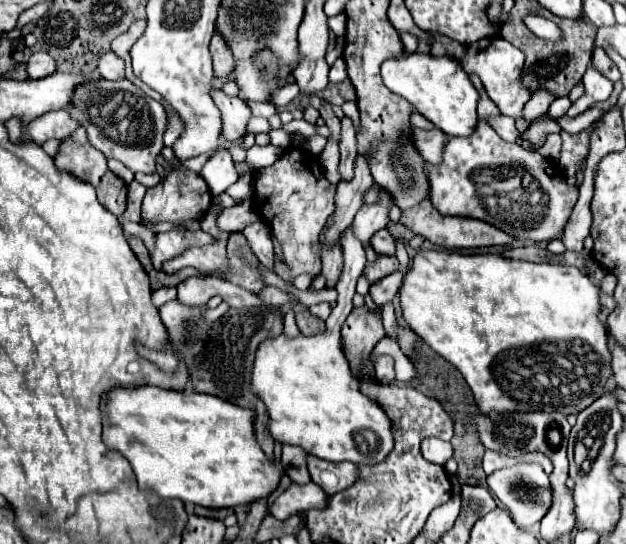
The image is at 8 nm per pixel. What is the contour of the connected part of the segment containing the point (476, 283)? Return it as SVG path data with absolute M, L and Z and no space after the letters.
M420 249L404 271L400 307L408 327L462 373L482 413L562 411L570 415L604 393L610 353L606 327L598 321L598 287L576 267L516 261L494 253L460 255Z

